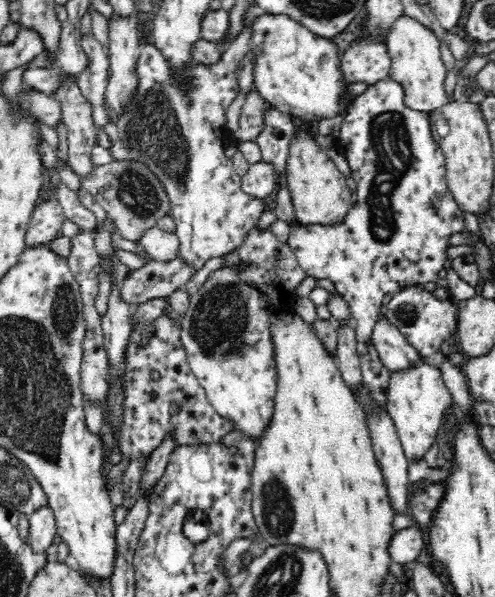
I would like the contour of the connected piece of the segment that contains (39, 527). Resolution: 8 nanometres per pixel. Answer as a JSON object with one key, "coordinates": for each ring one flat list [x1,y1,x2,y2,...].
{"coordinates":[[49,506,41,508,27,516,29,521,29,534,27,534,27,544,38,557,53,544,53,537,56,534,56,522,54,513]]}

